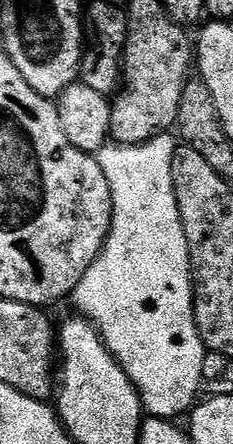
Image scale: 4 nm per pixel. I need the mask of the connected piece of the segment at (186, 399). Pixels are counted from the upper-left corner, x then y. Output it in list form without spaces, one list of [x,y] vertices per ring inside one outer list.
[[[168,133],[155,135],[150,141],[139,143],[138,145],[126,145],[125,143],[112,141],[109,142],[107,147],[99,151],[98,158],[102,165],[102,173],[106,173],[106,181],[110,181],[112,228],[102,253],[96,258],[94,265],[90,265],[90,269],[86,269],[86,277],[82,277],[82,281],[78,281],[78,289],[74,293],[74,300],[76,299],[76,307],[80,310],[77,312],[95,327],[96,332],[100,334],[100,340],[106,345],[106,349],[116,358],[118,365],[122,365],[126,377],[130,377],[134,389],[140,394],[140,404],[144,406],[145,412],[153,419],[176,421],[179,420],[179,415],[187,416],[198,402],[196,394],[199,393],[200,387],[202,391],[202,384],[205,382],[204,374],[202,373],[202,361],[206,354],[206,348],[196,328],[196,314],[192,304],[194,298],[192,258],[190,257],[190,249],[186,241],[186,233],[182,229],[182,217],[178,213],[178,201],[174,193],[172,162],[174,161],[174,153],[178,143],[175,138],[172,140],[170,136],[171,134]]]

